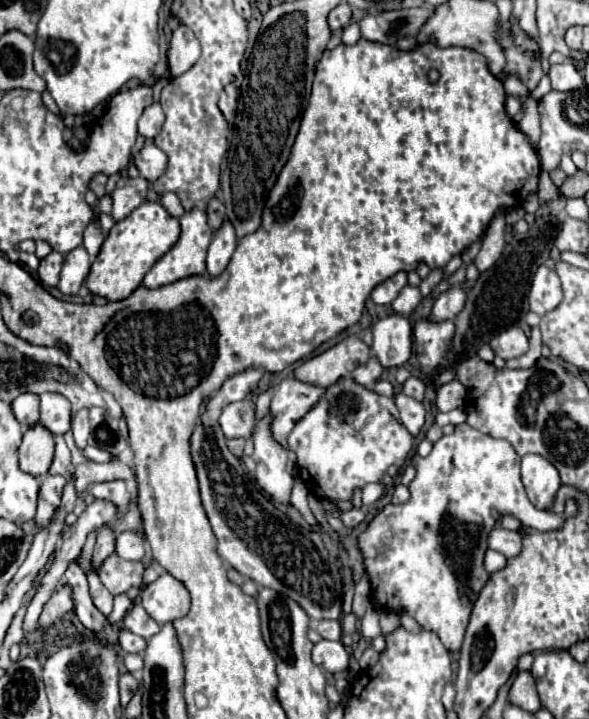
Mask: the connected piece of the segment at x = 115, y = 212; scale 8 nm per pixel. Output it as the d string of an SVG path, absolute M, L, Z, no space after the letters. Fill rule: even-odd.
M142 177L126 179L126 185L122 189L116 189L112 193L112 219L122 221L128 217L138 205L144 203L148 191L148 181Z

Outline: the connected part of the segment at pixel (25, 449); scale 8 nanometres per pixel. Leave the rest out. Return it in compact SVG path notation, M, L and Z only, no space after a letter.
M36 423L24 433L20 445L20 469L30 475L44 475L54 459L54 435Z

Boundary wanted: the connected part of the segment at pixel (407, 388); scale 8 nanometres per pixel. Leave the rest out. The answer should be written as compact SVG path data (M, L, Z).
M410 377L410 379L404 383L404 393L410 395L410 397L414 397L414 399L418 399L418 401L422 401L424 389L426 389L426 385L424 385L424 381L422 381L420 377Z

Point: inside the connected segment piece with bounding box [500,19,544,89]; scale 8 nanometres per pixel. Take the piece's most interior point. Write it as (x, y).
(522, 53)

